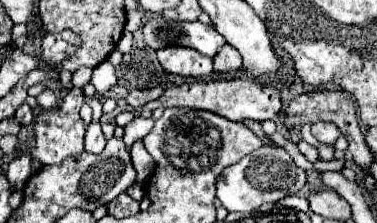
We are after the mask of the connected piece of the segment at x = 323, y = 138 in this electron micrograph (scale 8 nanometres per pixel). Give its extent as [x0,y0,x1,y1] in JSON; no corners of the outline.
[311,122,341,144]

